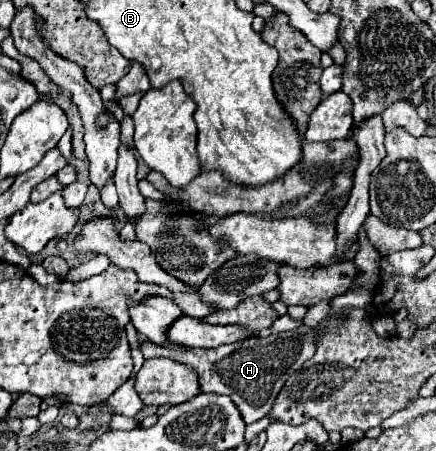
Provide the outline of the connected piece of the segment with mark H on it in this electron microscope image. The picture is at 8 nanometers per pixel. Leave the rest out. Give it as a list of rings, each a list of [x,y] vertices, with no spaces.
[[[302,325],[294,331],[286,333],[272,333],[268,337],[250,337],[240,343],[222,345],[216,349],[190,349],[184,347],[182,351],[172,351],[168,347],[160,347],[154,343],[142,343],[144,359],[150,357],[170,357],[178,363],[186,363],[198,371],[200,387],[204,393],[218,393],[226,395],[238,407],[246,425],[266,417],[278,391],[284,387],[286,379],[302,367],[306,359],[310,359],[316,351],[316,333]]]

